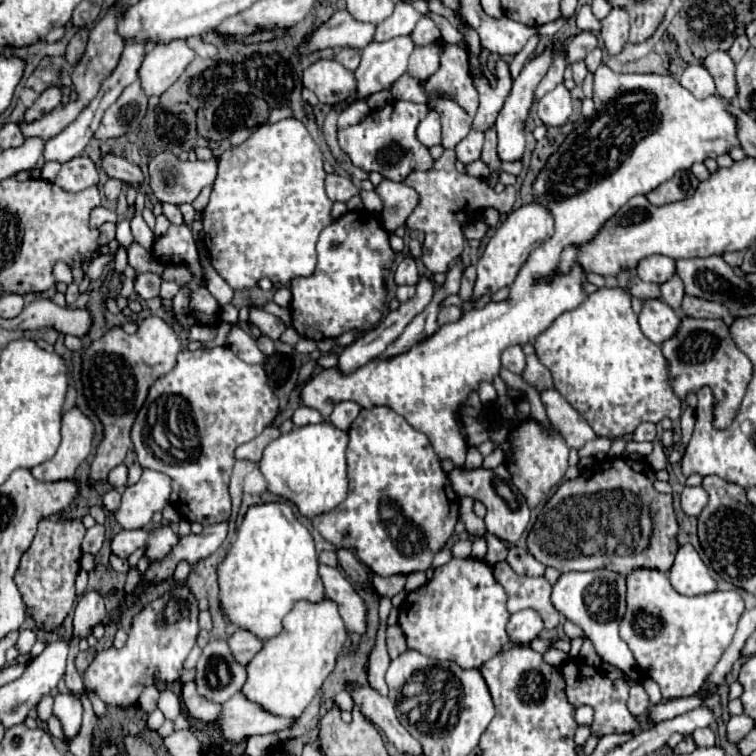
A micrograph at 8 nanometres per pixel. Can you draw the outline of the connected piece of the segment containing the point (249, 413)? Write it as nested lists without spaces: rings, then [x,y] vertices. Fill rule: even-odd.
[[[229,347],[213,349],[183,349],[179,353],[177,367],[167,375],[157,377],[151,385],[149,395],[137,413],[131,439],[137,453],[137,463],[147,469],[161,471],[171,477],[173,491],[169,503],[187,521],[199,521],[201,525],[213,525],[227,521],[231,515],[229,499],[229,477],[233,471],[233,451],[235,447],[255,439],[265,427],[273,425],[279,413],[279,403],[275,393],[267,385],[267,375],[261,365],[249,365],[241,361]]]

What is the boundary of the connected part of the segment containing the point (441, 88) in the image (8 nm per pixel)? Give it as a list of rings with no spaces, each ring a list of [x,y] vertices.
[[[445,43],[445,53],[441,55],[439,71],[423,83],[429,95],[451,95],[471,117],[479,107],[479,93],[469,75],[467,51]]]

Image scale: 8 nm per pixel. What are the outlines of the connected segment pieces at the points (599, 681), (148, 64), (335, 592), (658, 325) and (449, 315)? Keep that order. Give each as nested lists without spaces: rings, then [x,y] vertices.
[[[573,659],[561,667],[561,673],[567,681],[567,699],[581,701],[579,705],[591,705],[595,709],[595,721],[591,723],[593,735],[601,737],[607,733],[633,733],[635,729],[639,729],[639,719],[627,709],[627,697],[629,697],[627,679],[611,681],[599,669],[593,669],[585,663],[577,663],[577,679],[573,681]]]
[[[185,39],[159,43],[153,51],[147,53],[139,69],[143,91],[147,95],[165,93],[181,77],[195,55],[195,49],[191,49]]]
[[[319,565],[319,575],[325,585],[325,597],[333,599],[339,605],[345,627],[353,633],[363,635],[367,631],[367,605],[355,591],[353,583],[343,573],[339,573],[339,569],[327,565]]]
[[[649,299],[639,313],[639,325],[647,339],[657,345],[663,345],[663,341],[671,339],[679,331],[681,317],[665,301]]]
[[[443,307],[439,311],[439,325],[447,325],[447,323],[455,323],[461,319],[461,307]]]

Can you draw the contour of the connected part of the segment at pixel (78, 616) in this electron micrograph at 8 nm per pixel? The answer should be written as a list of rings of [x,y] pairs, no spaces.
[[[87,591],[75,607],[75,617],[73,617],[73,633],[77,639],[87,637],[91,629],[107,615],[103,595],[99,591]]]

